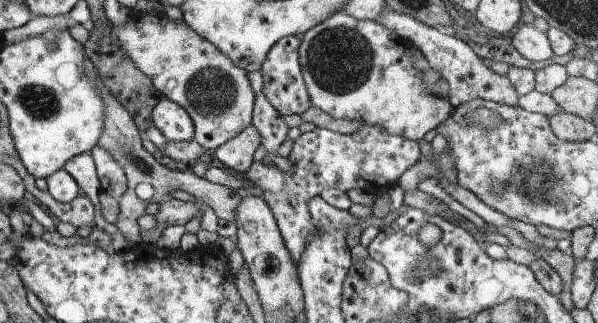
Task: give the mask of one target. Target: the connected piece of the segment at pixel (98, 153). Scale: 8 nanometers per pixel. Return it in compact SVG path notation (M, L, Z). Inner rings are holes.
M95 146L92 151L99 180L101 181L101 191L107 192L109 196L119 199L127 192L128 180L123 172L123 168L115 162L111 154L99 146Z

